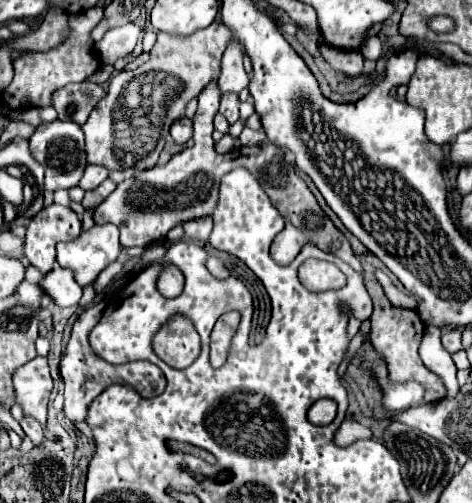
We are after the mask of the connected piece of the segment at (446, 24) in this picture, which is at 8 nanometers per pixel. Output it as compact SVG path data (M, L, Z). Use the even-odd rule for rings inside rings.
M436 16L430 20L430 28L436 32L448 32L454 28L454 22L448 16Z

